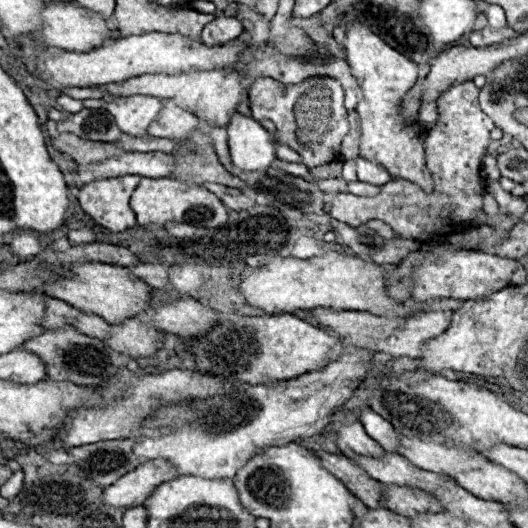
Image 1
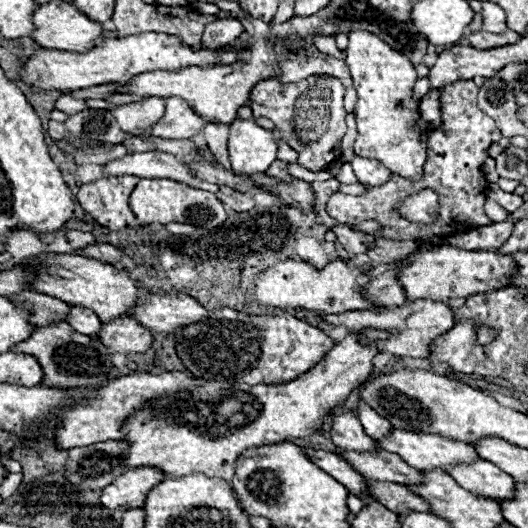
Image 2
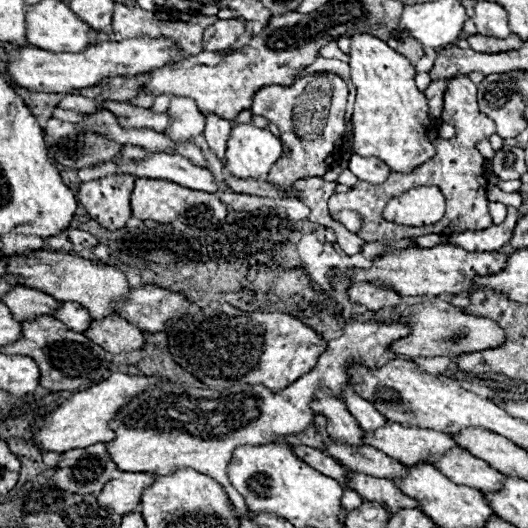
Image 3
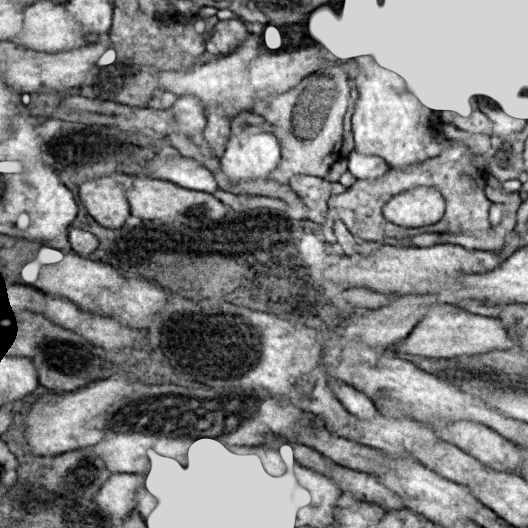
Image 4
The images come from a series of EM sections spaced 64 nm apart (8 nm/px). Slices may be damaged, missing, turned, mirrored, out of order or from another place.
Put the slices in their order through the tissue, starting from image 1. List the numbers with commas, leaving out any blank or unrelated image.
1, 2, 3, 4

